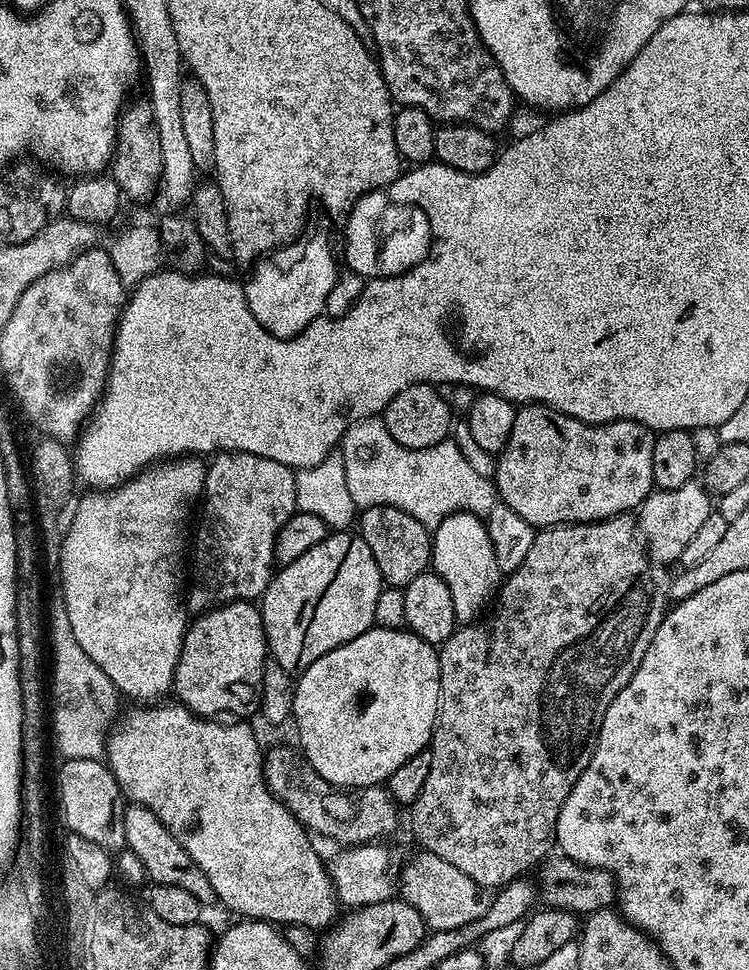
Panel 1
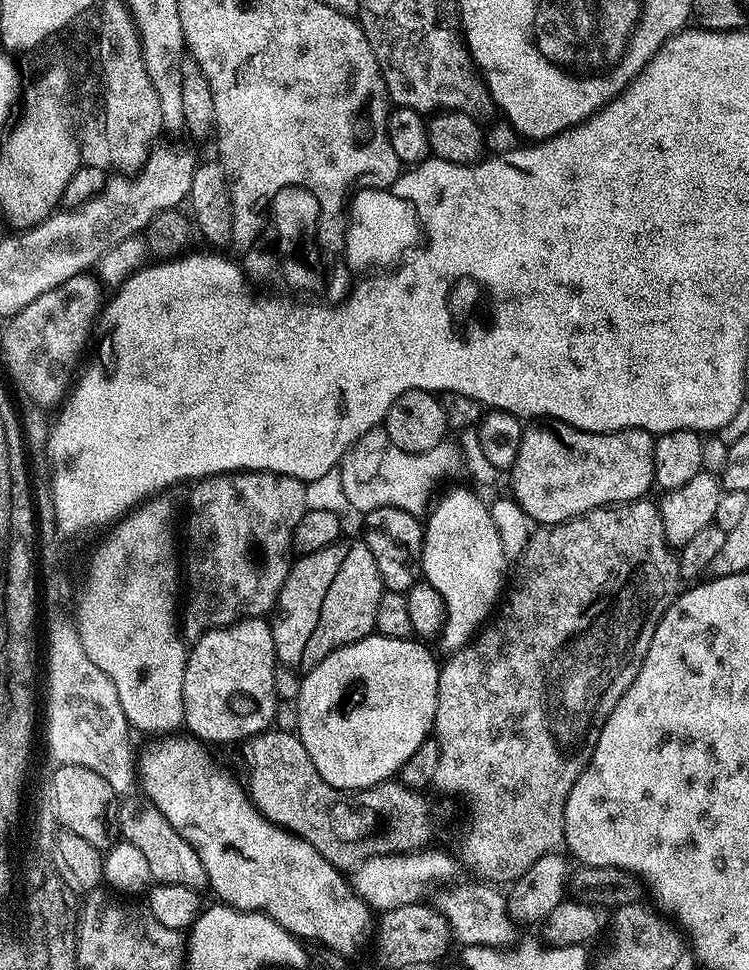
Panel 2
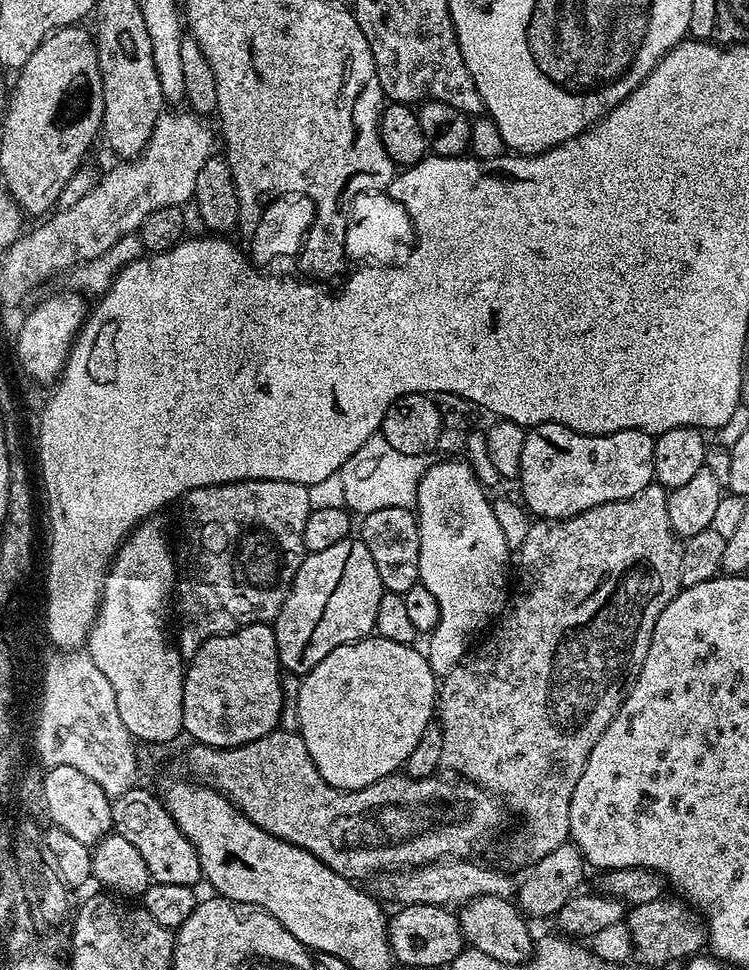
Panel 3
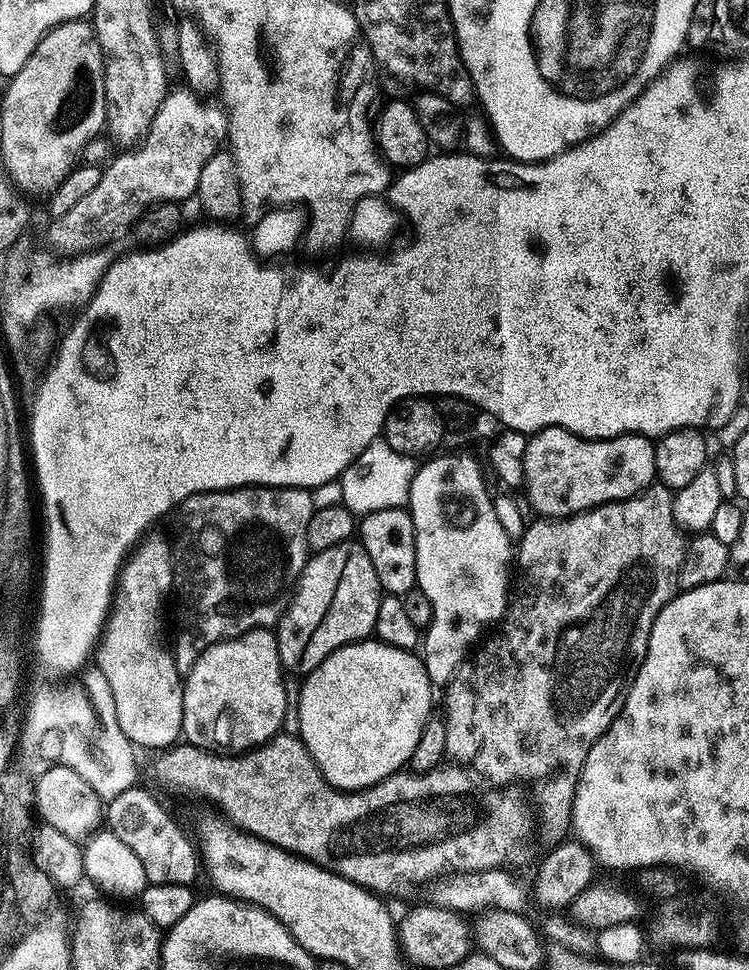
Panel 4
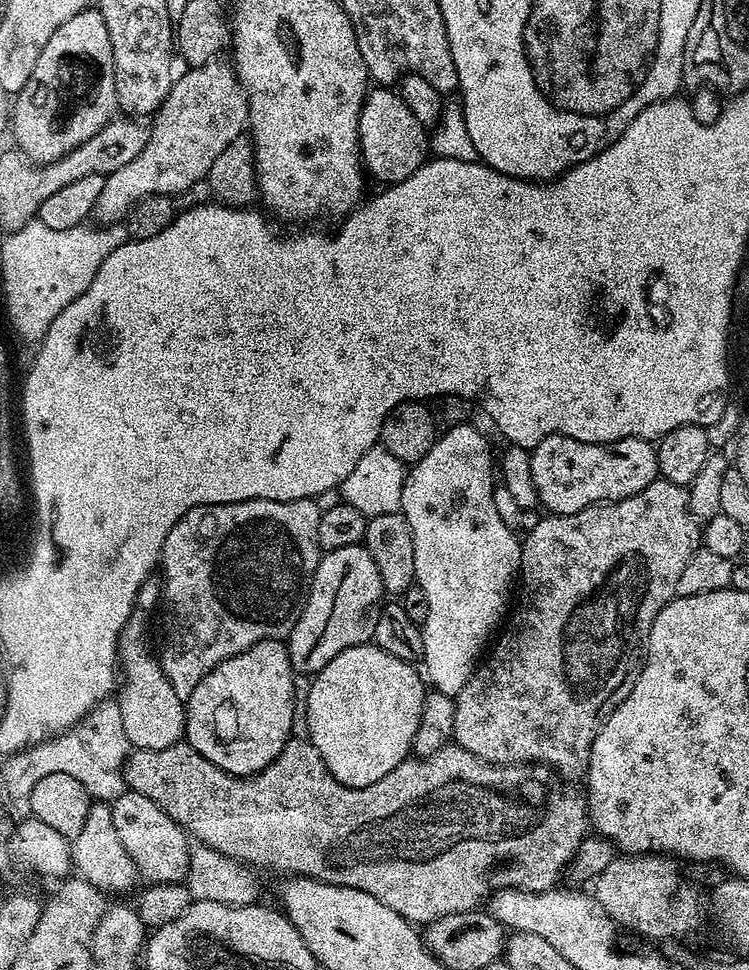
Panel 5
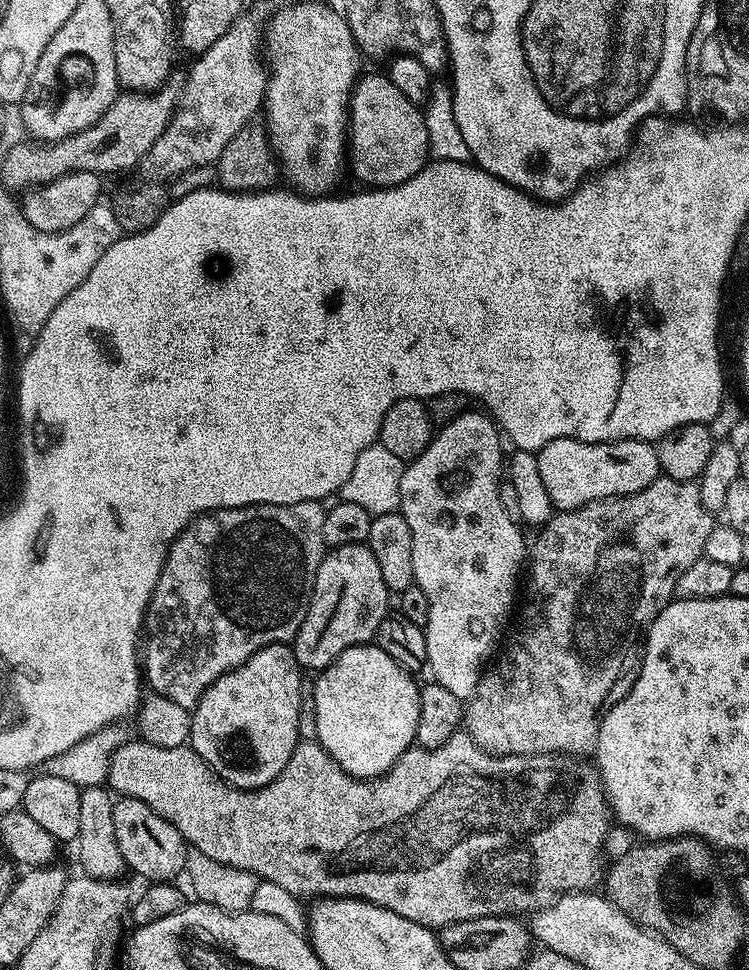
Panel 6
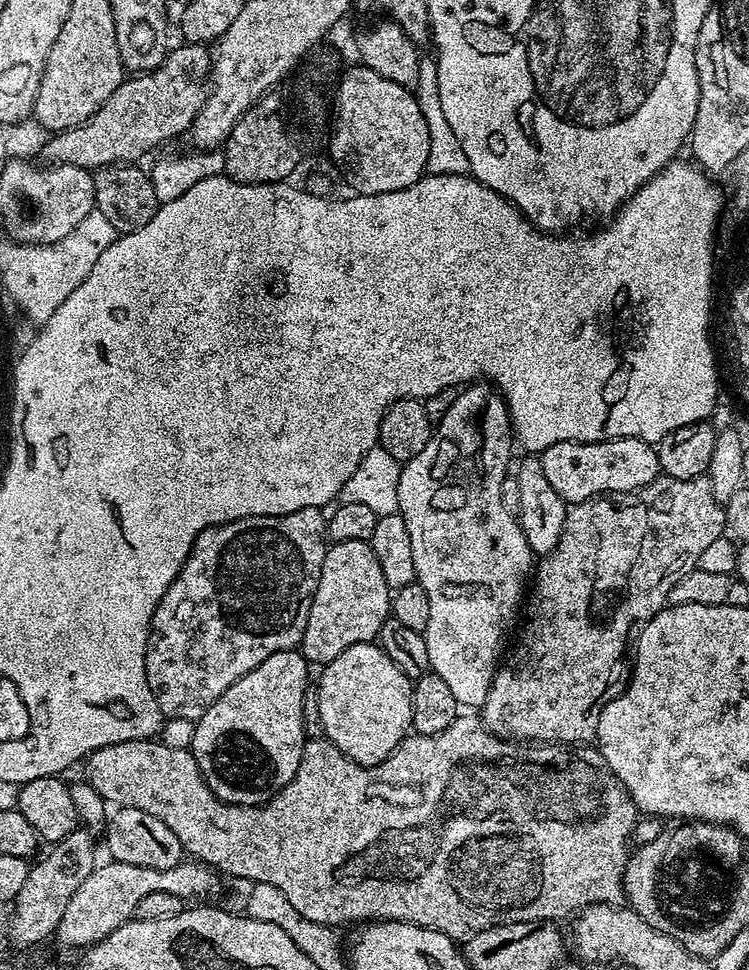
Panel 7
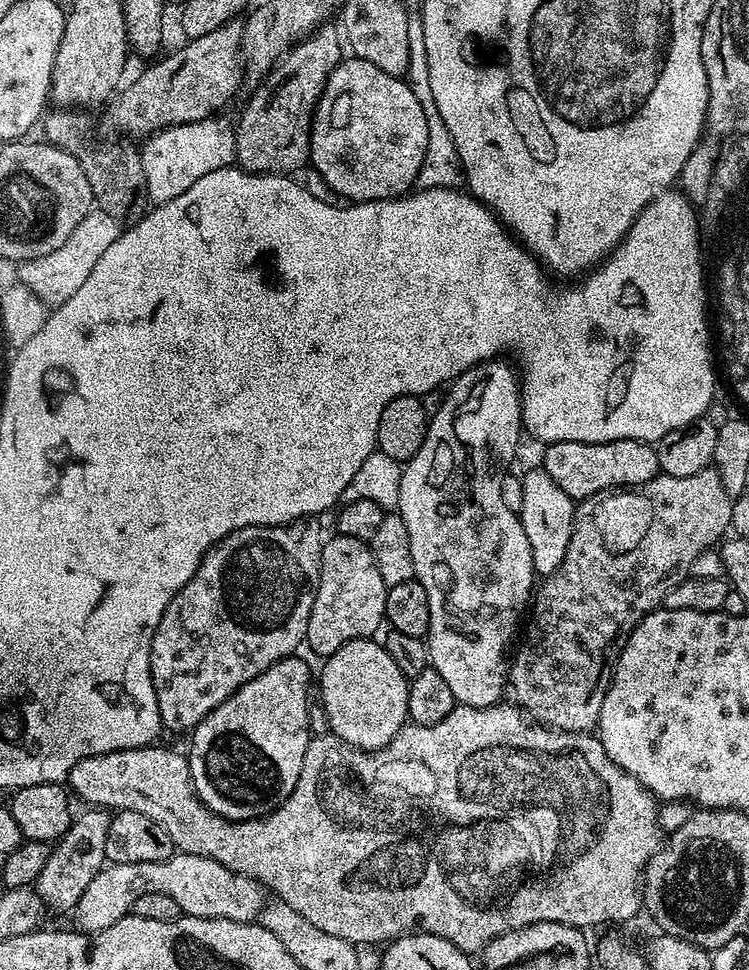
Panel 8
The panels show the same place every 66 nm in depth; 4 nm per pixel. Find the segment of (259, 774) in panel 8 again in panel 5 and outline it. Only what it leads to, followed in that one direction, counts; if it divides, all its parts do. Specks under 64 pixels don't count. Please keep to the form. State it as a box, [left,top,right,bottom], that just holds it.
[186,640,298,775]

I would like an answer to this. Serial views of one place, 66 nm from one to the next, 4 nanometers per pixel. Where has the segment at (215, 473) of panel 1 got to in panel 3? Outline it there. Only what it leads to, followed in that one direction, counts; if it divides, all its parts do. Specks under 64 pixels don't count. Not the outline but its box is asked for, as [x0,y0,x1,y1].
[178,480,312,645]

